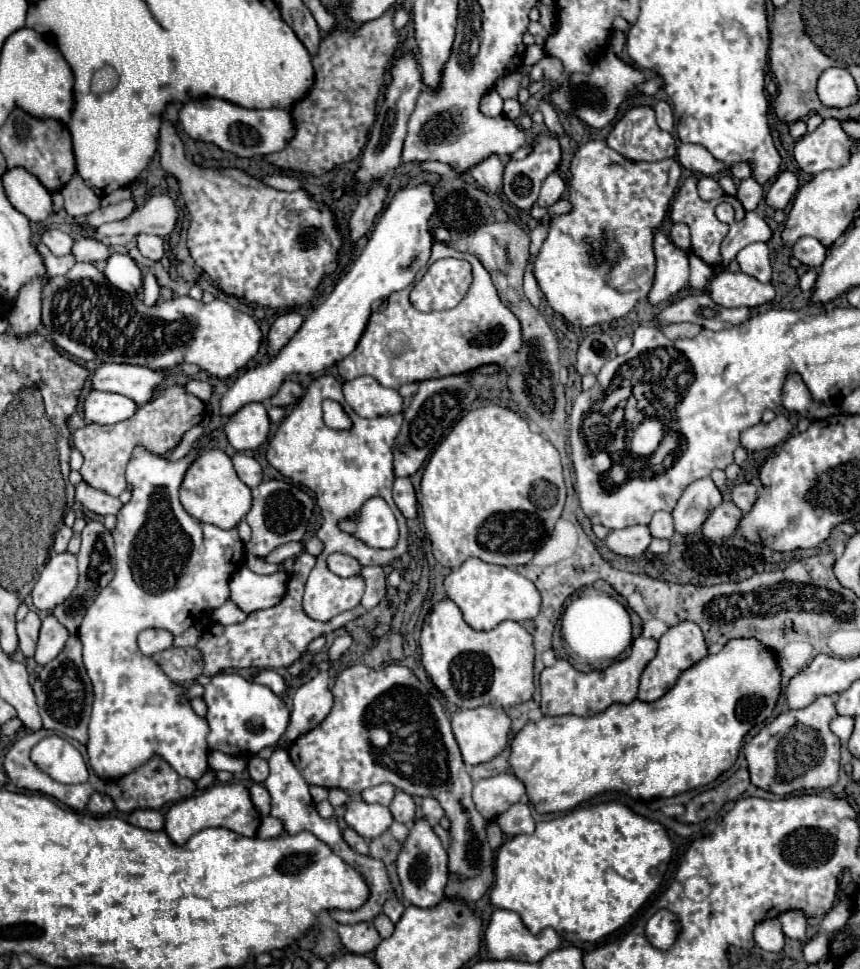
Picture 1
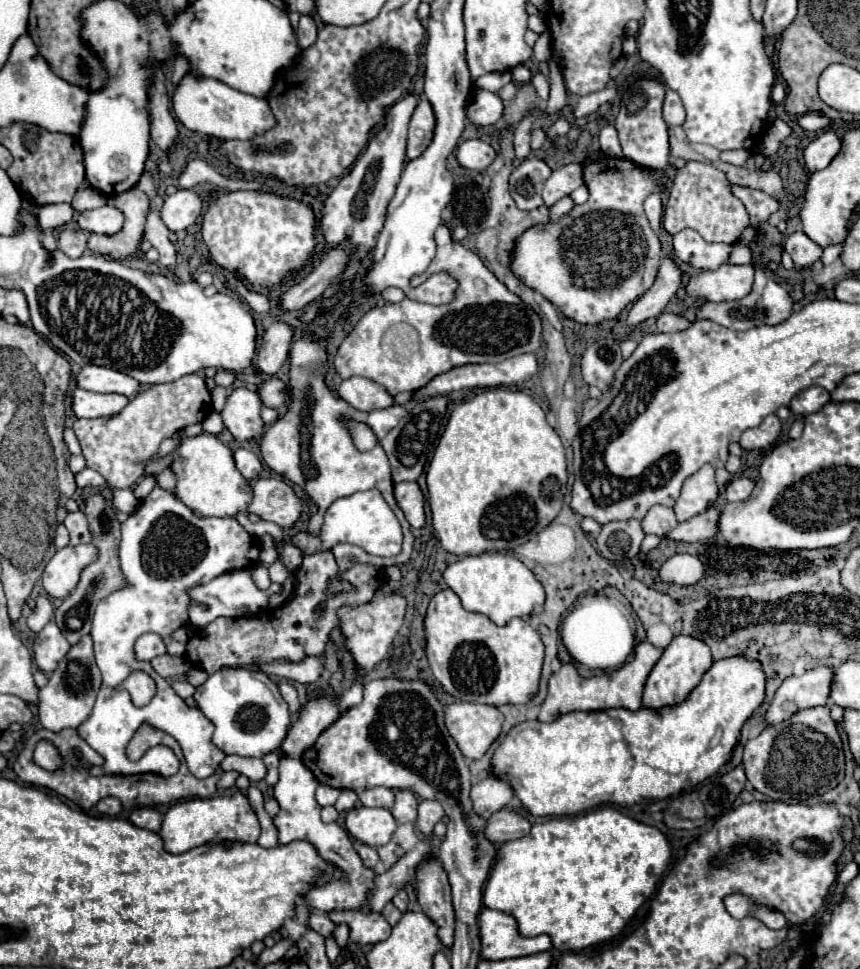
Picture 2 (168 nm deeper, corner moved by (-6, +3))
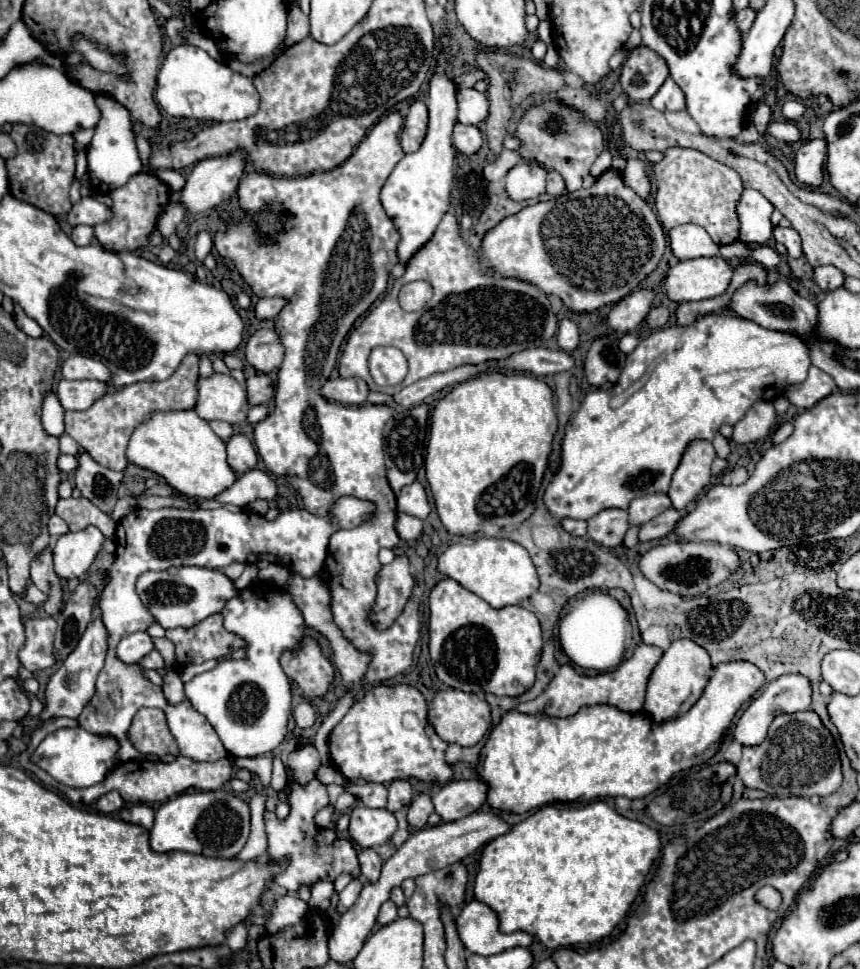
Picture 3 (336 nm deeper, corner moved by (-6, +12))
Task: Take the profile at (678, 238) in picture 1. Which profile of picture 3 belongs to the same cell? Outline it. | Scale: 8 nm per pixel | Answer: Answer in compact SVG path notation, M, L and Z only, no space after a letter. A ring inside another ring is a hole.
M677 225L669 231L671 251L677 259L697 259L697 257L715 257L719 245L707 235L699 225Z

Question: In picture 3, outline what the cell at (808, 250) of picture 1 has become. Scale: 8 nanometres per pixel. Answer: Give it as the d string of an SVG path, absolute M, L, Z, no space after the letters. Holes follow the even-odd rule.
M775 227L773 231L773 237L777 243L783 243L787 247L787 253L789 257L801 257L803 251L801 251L801 239L799 239L799 233L795 229L783 229L783 227Z

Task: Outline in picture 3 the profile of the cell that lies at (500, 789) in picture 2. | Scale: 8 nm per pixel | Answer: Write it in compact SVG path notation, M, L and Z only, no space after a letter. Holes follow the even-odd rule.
M483 779L449 781L433 795L435 811L443 821L459 821L475 813L487 799L489 785Z

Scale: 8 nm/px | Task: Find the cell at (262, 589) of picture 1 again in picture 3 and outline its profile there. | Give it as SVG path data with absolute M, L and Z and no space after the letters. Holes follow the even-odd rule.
M171 567L159 573L143 573L137 581L137 593L143 603L155 615L157 623L165 629L173 627L193 627L205 617L219 613L227 599L239 595L235 581L227 577L219 569L203 569L203 567Z

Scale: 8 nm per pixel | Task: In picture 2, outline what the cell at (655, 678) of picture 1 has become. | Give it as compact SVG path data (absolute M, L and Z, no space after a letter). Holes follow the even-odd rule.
M675 636L673 642L663 650L663 656L659 658L659 662L655 664L655 668L647 678L645 692L643 692L643 706L661 710L665 706L681 704L683 700L687 700L691 690L701 682L703 674L711 668L711 664L713 664L713 658L707 644L691 636Z

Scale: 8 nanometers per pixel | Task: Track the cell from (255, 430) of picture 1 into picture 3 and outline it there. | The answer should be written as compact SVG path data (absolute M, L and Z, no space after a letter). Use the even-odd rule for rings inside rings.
M213 373L209 379L199 379L199 399L197 415L205 421L227 421L243 423L249 411L247 389L243 383L235 381L231 375Z

